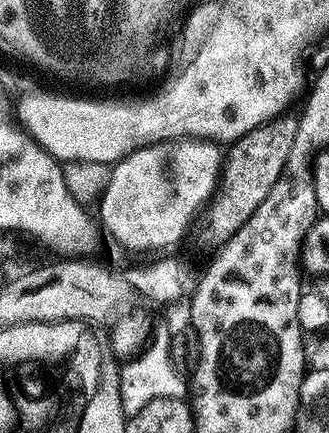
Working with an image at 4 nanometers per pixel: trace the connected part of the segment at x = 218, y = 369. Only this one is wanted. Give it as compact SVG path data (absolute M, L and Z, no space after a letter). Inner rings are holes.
M237 320L225 334L225 342L221 340L217 350L217 362L215 362L215 376L219 392L225 396L227 402L239 402L239 398L257 398L261 392L269 390L275 382L275 376L279 374L281 366L281 344L275 332L257 320Z

